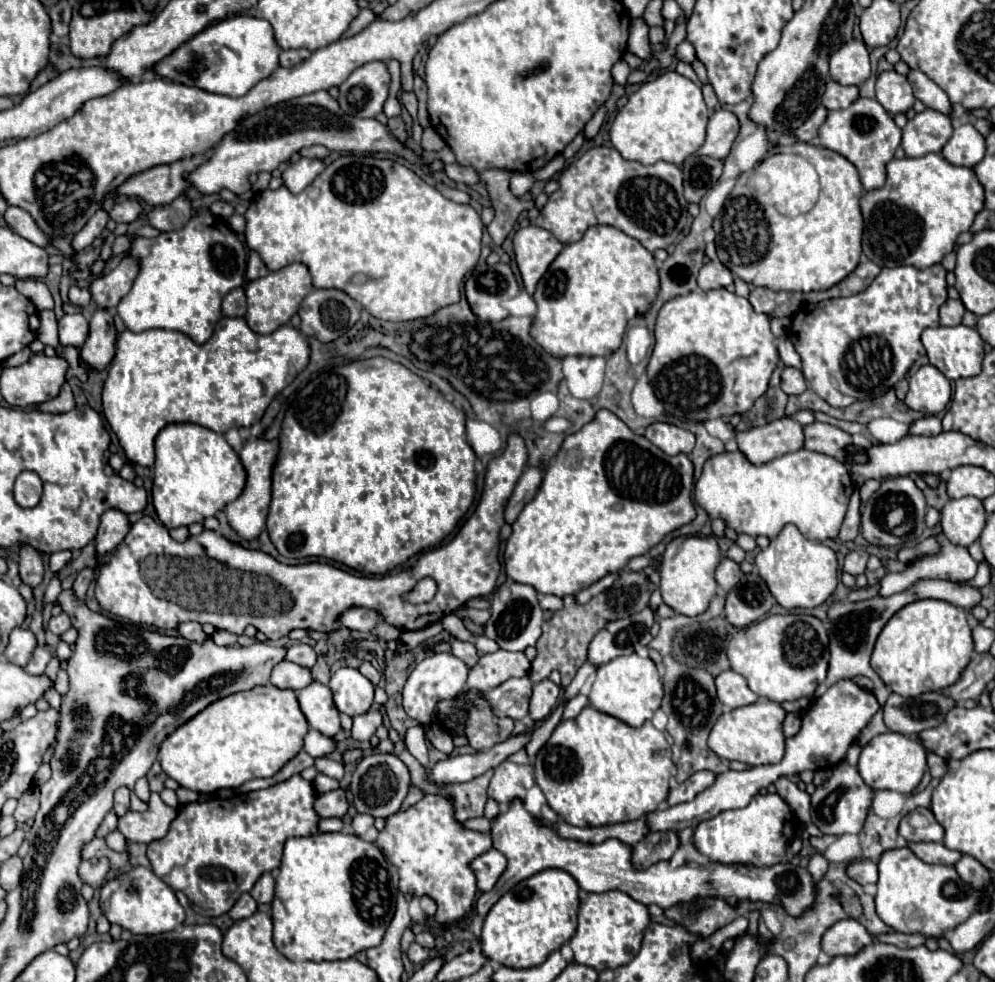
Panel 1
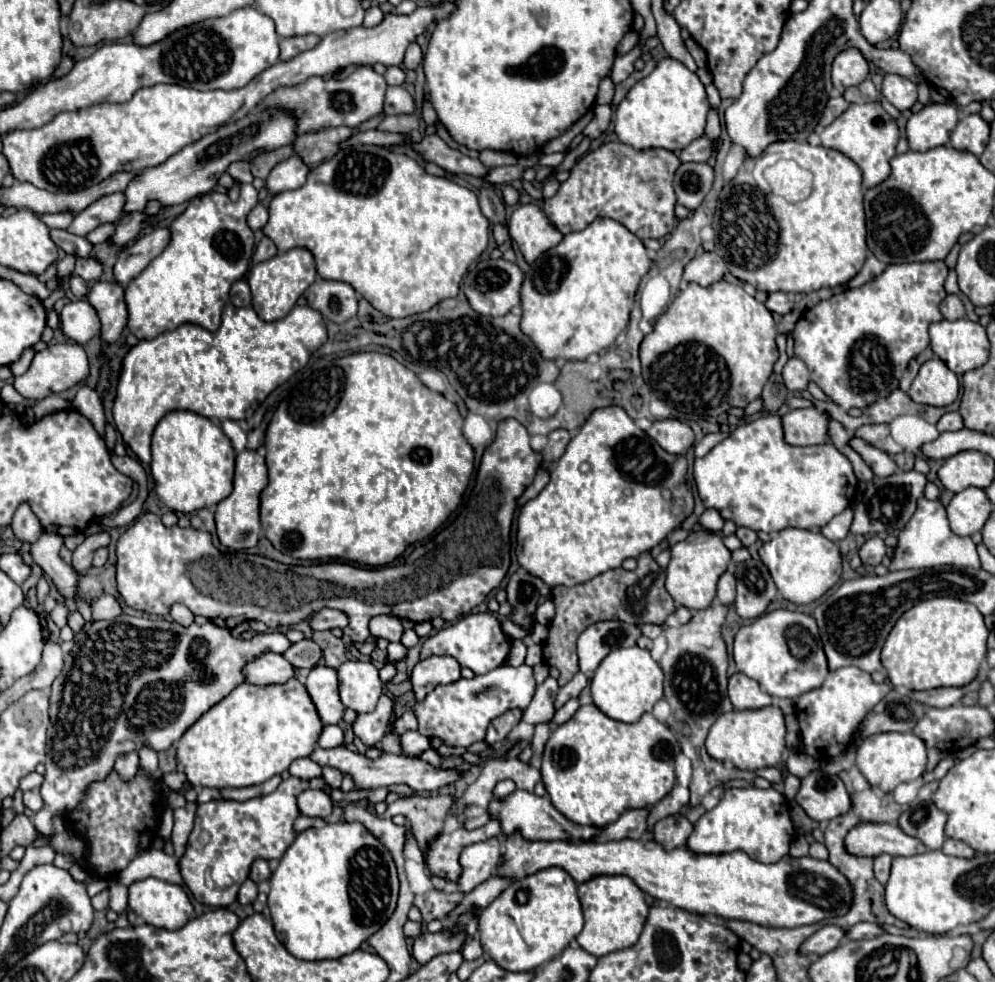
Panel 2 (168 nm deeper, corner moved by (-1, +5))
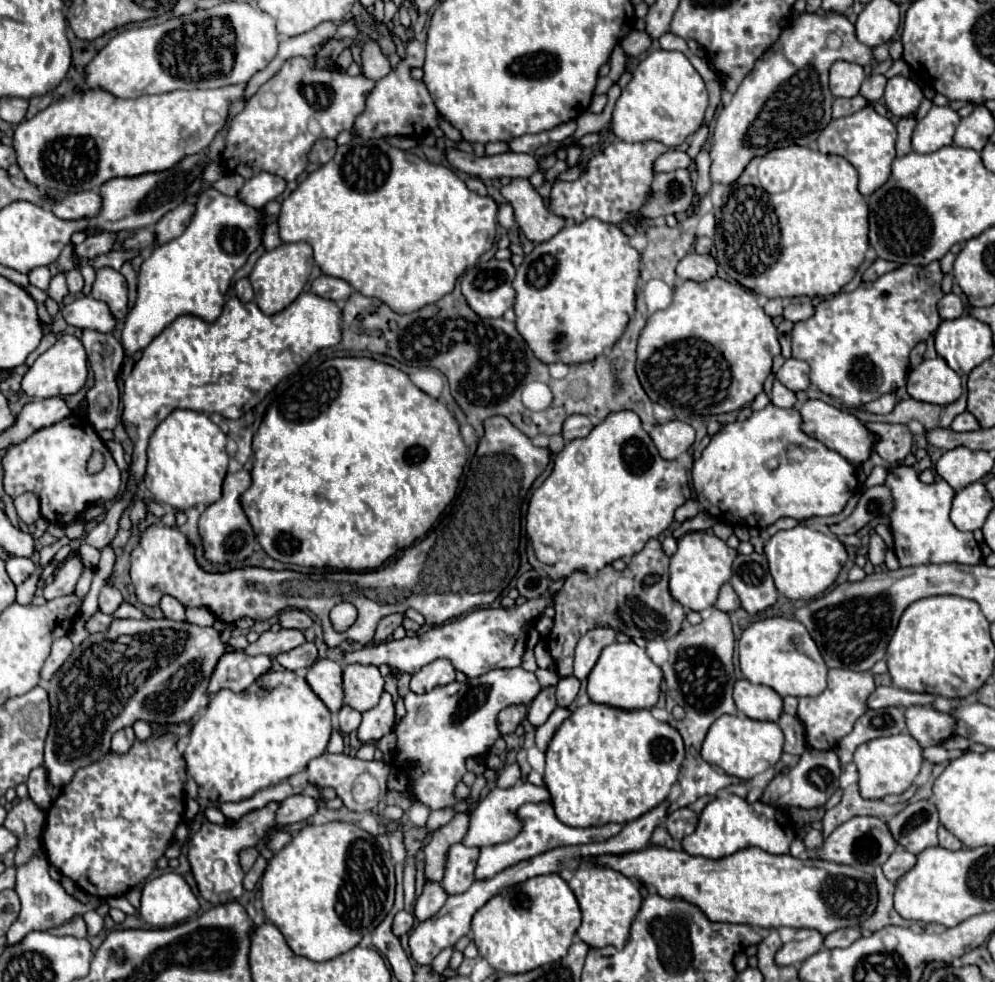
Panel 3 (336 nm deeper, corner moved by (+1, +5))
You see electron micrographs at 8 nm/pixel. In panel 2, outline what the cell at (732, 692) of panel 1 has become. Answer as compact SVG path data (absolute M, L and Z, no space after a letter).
M743 673L729 677L729 699L735 709L761 709L773 703L771 695L759 689L759 683Z

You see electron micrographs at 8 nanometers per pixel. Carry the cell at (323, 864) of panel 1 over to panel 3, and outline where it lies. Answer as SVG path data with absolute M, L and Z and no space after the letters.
M345 821L303 827L267 865L261 901L267 921L285 937L293 953L329 961L357 947L387 917L395 897L391 855L365 829Z

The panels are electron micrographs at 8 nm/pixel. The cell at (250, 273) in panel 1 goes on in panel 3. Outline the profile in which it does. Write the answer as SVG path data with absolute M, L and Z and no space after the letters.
M271 223L265 227L263 231L263 247L265 249L275 249L281 245L281 239L279 239L279 229L277 229L277 223Z

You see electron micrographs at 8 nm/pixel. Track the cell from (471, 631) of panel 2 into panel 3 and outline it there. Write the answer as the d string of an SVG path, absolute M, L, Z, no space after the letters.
M531 599L513 609L477 609L459 619L453 619L441 627L433 627L421 637L403 637L401 641L383 641L373 647L363 647L361 651L345 653L345 663L363 663L363 665L383 665L387 663L391 669L399 669L405 673L417 673L421 667L431 661L445 657L453 663L457 671L463 671L467 677L479 677L491 669L503 667L519 667L521 655L525 653L527 633L525 625L537 623L541 611L551 605L551 599Z

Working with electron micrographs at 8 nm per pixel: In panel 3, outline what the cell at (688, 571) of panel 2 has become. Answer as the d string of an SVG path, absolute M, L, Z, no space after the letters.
M693 531L685 533L679 539L679 549L671 557L669 565L669 591L671 595L691 611L705 611L715 605L717 593L725 581L731 577L731 563L737 557L737 551L727 547L725 541L707 533L707 531Z

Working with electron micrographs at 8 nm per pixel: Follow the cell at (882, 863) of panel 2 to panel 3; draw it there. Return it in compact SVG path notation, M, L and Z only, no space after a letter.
M899 849L899 851L895 851L895 853L881 865L881 869L883 869L883 875L885 875L891 883L895 883L895 881L897 881L905 871L909 871L913 865L915 865L915 855L909 853L909 851L905 851L905 849Z

